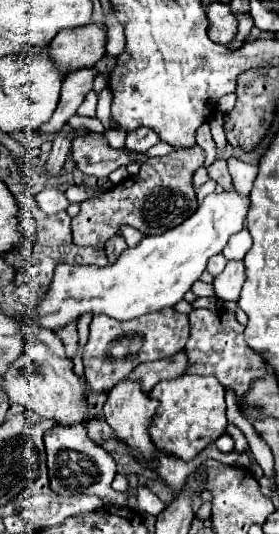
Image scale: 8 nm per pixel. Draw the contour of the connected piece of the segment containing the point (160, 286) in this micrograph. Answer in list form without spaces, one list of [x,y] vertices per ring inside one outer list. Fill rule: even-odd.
[[[236,189],[210,193],[182,225],[162,235],[144,237],[136,247],[126,249],[114,265],[58,265],[46,297],[42,297],[40,307],[32,315],[42,327],[56,331],[84,313],[104,313],[118,321],[128,321],[150,311],[174,307],[192,283],[200,279],[208,259],[222,253],[230,235],[244,229],[248,207],[250,197],[240,195]]]

